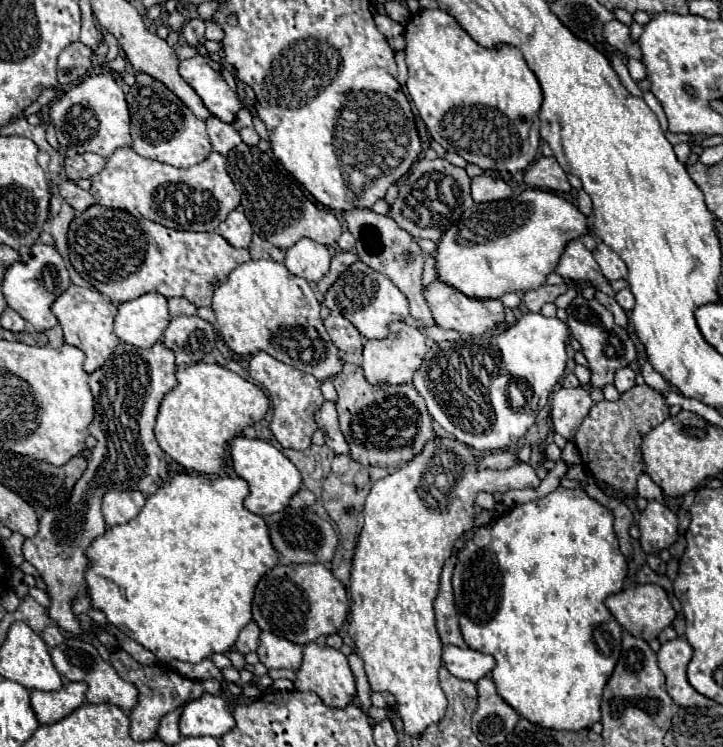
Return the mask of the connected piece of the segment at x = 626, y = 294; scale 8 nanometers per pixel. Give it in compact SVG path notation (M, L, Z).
M621 289L619 293L615 293L615 301L623 307L625 313L631 313L631 309L635 305L635 297L633 297L633 293L629 289Z

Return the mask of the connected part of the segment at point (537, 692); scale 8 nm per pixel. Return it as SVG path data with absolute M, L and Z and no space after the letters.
M557 487L553 493L549 493L543 499L515 505L511 511L507 511L505 515L499 515L489 525L479 527L473 533L473 537L465 541L463 549L459 551L457 565L453 569L453 593L455 593L455 605L457 605L457 613L459 613L461 633L471 649L481 651L481 653L489 653L497 659L497 667L493 669L493 681L497 685L497 691L521 717L529 719L535 725L543 725L549 729L569 729L569 731L587 729L595 721L601 719L601 713L599 713L601 693L603 693L607 679L613 673L617 659L619 659L621 635L623 635L621 625L615 621L615 617L605 607L605 599L623 589L625 577L627 577L627 561L619 551L619 541L613 531L613 513L607 507L603 507L599 501L591 499L581 489Z

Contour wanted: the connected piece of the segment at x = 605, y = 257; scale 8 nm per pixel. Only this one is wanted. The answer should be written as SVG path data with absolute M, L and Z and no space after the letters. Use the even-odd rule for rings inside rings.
M603 241L597 243L595 251L593 251L593 257L595 261L599 263L601 267L601 273L609 279L609 281L615 281L615 279L625 279L627 277L627 265L621 261L621 257L611 251Z

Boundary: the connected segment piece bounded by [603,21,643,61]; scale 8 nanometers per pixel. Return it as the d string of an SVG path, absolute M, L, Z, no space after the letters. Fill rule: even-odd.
M611 21L611 23L605 25L603 35L605 35L605 39L607 39L613 47L617 47L619 51L623 51L627 57L633 57L633 59L641 61L643 53L641 53L641 49L639 49L637 41L631 39L631 27L627 27L627 25L619 23L619 21Z

